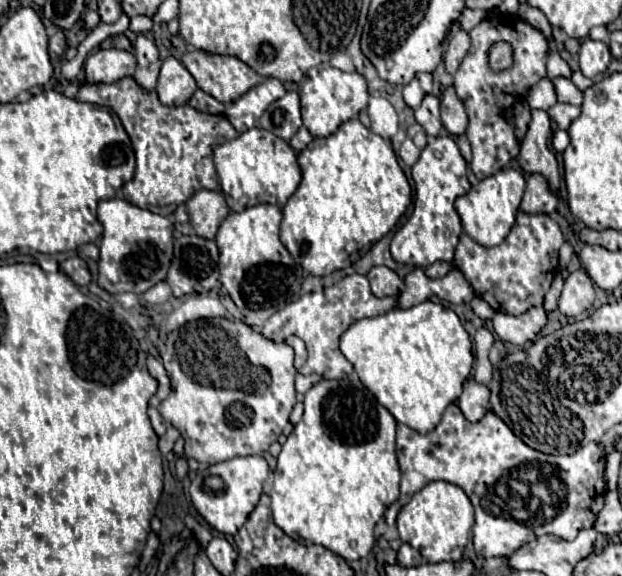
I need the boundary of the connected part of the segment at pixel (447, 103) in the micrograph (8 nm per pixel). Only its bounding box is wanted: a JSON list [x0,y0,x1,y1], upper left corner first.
[440,87,468,135]

